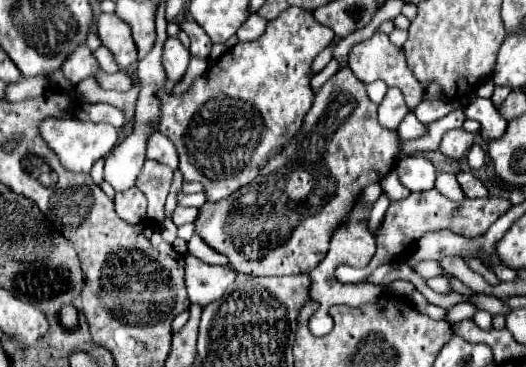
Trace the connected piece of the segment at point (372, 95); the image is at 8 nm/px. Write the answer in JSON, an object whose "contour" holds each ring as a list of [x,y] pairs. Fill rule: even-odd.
{"contour":[[[375,81],[366,86],[367,95],[369,95],[369,99],[373,99],[377,105],[383,101],[383,97],[385,97],[385,93],[387,93],[387,85],[383,81]]]}

